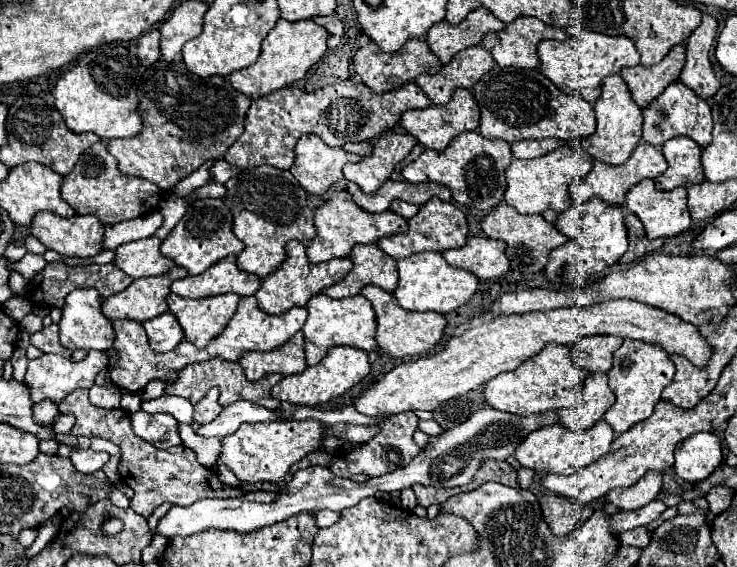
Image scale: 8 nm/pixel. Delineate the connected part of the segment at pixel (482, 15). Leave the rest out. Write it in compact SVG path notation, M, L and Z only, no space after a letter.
M479 6L469 12L461 24L453 26L447 20L441 20L441 24L433 24L427 32L427 44L433 54L439 56L443 64L447 64L455 52L479 44L485 32L499 32L501 28L505 28L505 24L497 20L493 12Z

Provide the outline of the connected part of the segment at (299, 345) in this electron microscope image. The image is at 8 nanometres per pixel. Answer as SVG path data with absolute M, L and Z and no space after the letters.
M297 332L289 342L283 344L283 348L269 352L245 352L239 364L249 380L259 380L273 372L279 372L283 376L299 374L307 366L303 350L303 332Z

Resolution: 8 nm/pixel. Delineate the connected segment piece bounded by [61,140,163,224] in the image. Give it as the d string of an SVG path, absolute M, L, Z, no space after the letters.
M99 140L81 154L75 168L63 178L61 196L77 214L97 214L101 224L117 224L153 212L163 192L149 180L123 176L117 168L117 160L107 152L107 142Z

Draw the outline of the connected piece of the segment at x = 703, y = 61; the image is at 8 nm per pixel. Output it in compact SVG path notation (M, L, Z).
M703 14L697 30L687 38L687 62L681 70L679 80L695 90L701 98L711 98L719 90L719 80L709 62L709 48L717 34L717 20L709 14Z

